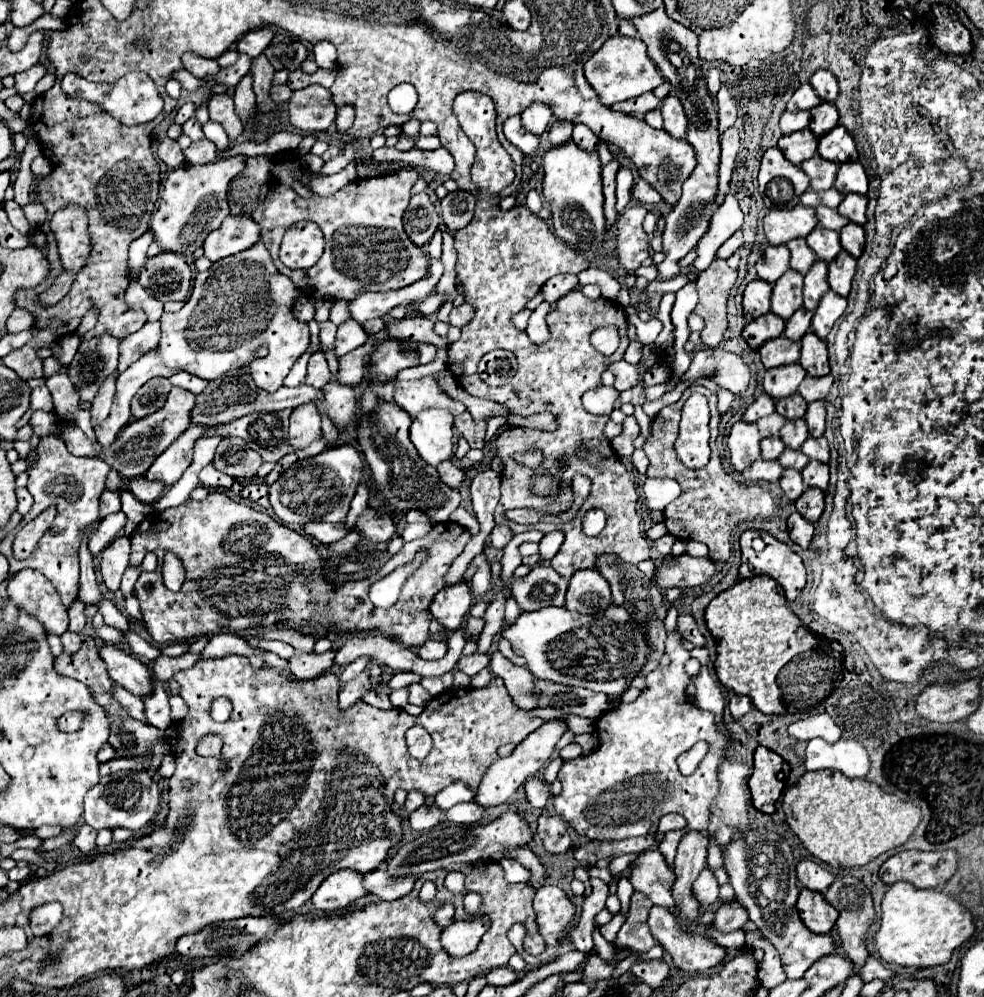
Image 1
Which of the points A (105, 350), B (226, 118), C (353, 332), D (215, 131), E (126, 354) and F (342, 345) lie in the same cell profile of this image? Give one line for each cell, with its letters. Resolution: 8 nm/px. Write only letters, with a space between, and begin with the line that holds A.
A
B
C F
D
E

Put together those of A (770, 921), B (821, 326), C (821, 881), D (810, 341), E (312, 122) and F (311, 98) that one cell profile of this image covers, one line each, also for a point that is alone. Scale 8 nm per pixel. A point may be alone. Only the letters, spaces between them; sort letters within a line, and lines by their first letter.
A
B
C
D
E F

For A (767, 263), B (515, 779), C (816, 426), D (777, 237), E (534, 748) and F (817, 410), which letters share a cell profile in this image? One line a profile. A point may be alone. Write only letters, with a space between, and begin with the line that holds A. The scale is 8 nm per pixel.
A
B E
C F
D

